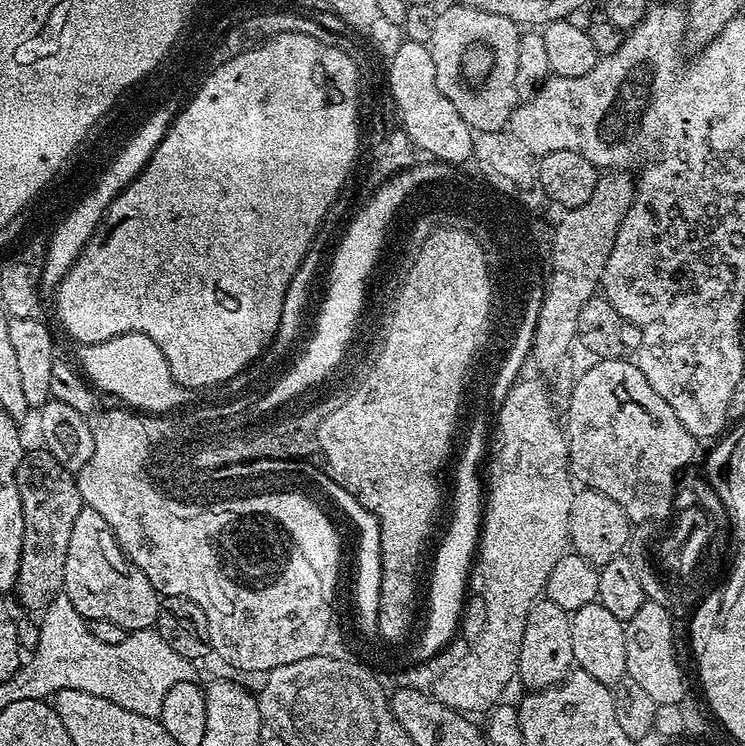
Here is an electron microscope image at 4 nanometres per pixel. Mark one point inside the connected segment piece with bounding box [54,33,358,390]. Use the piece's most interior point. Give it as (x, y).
(196, 253)

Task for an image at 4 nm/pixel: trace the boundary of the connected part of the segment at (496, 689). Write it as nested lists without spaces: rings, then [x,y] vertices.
[[[527,378],[517,380],[514,387],[506,394],[500,411],[496,413],[494,428],[495,431],[500,431],[500,449],[497,450],[496,457],[492,460],[492,469],[488,472],[489,484],[488,488],[486,487],[484,518],[478,545],[478,556],[482,560],[482,563],[480,563],[481,576],[486,578],[482,581],[482,587],[484,588],[484,596],[487,597],[488,603],[488,626],[485,628],[484,634],[480,636],[475,651],[472,651],[471,655],[467,656],[464,663],[444,670],[445,678],[444,680],[440,680],[439,693],[436,695],[436,699],[443,702],[446,706],[450,706],[456,712],[465,714],[480,712],[483,708],[485,710],[491,709],[503,697],[500,695],[507,690],[508,683],[511,680],[515,681],[517,679],[518,669],[520,667],[520,651],[522,650],[522,634],[526,630],[526,618],[530,614],[530,606],[544,596],[544,587],[550,578],[550,570],[554,570],[554,562],[558,562],[558,558],[562,558],[570,548],[568,531],[570,530],[570,502],[574,495],[574,487],[572,488],[572,484],[574,485],[574,477],[570,471],[568,462],[568,437],[565,429],[562,427],[561,421],[559,424],[556,421],[555,414],[552,413],[552,400],[548,397],[547,390],[536,380],[527,380]]]

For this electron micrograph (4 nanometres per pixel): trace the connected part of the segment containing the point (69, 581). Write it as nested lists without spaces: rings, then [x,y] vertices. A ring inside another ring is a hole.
[[[87,506],[81,507],[78,518],[74,518],[74,530],[70,530],[70,546],[66,549],[66,574],[62,592],[70,598],[74,610],[78,610],[78,614],[85,620],[118,622],[118,626],[128,629],[129,632],[153,627],[162,599],[150,578],[146,578],[146,574],[142,574],[142,570],[138,570],[138,566],[120,549],[120,544],[114,538],[106,518],[102,518],[98,510]]]

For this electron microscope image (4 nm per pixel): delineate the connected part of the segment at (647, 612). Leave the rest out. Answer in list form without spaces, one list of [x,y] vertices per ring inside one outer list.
[[[645,599],[634,618],[624,624],[626,638],[626,675],[634,678],[656,704],[680,704],[684,696],[684,672],[676,657],[676,628],[672,625],[669,605]]]

